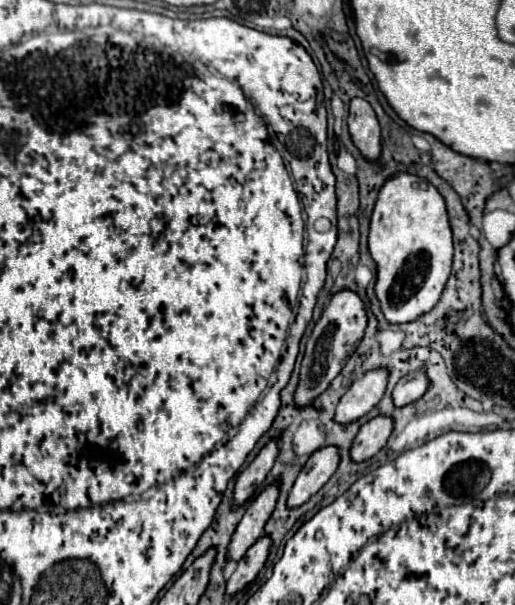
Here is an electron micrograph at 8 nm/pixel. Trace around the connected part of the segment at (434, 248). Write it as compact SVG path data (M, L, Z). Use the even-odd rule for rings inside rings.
M395 173L383 183L371 215L369 253L377 263L375 293L391 323L415 321L435 307L453 259L447 207L435 185L411 173Z

